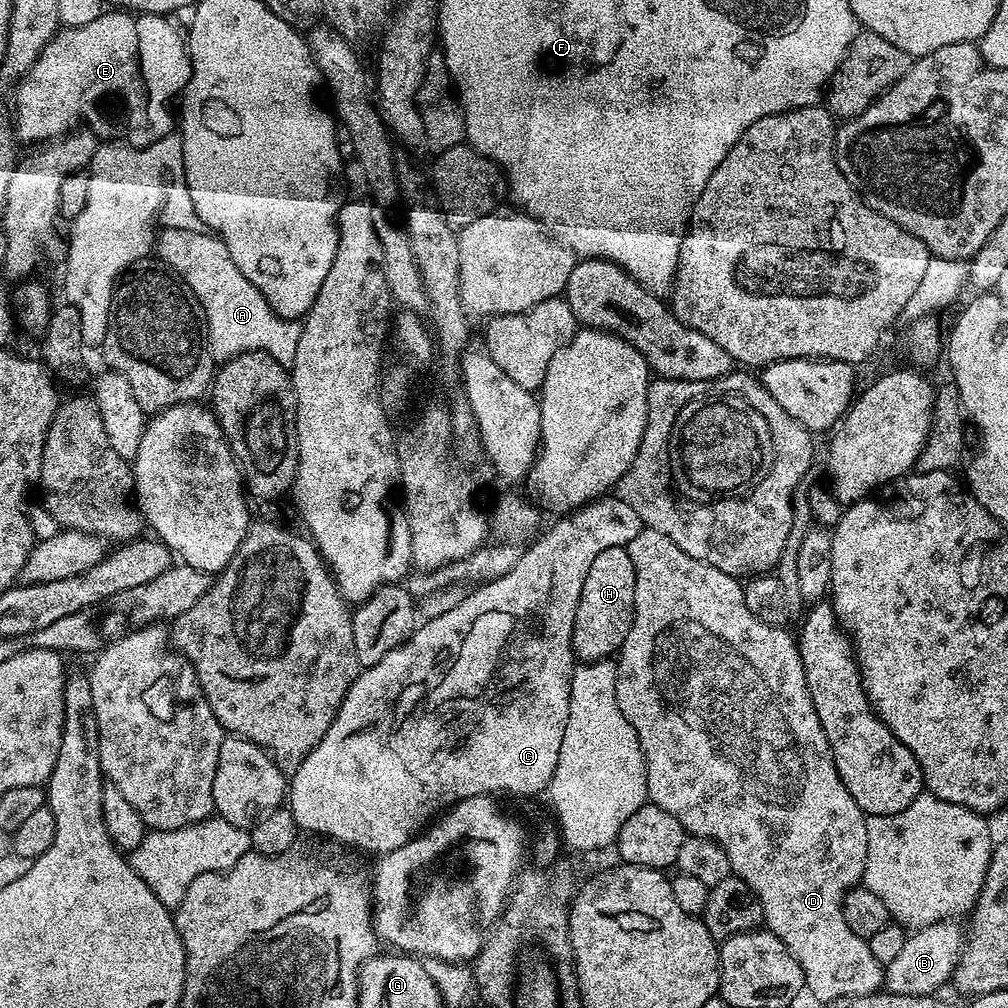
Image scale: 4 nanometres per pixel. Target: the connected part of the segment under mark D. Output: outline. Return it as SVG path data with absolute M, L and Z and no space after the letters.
M641 527L640 532L626 547L636 571L634 614L630 630L614 660L616 697L618 710L626 714L626 722L630 722L630 726L634 726L638 734L646 766L649 801L666 810L666 814L674 814L674 818L682 822L687 835L710 838L718 842L722 850L726 850L726 858L730 858L730 866L735 876L746 882L746 886L754 890L758 902L762 902L767 931L774 933L788 947L798 966L802 966L804 983L807 991L812 991L814 999L827 1002L843 996L869 996L871 992L881 991L884 968L874 958L874 954L870 954L867 940L854 934L854 930L846 926L846 918L842 914L844 893L863 881L867 852L866 817L858 802L850 798L850 790L842 786L842 778L838 778L830 742L826 742L822 722L818 722L818 714L806 686L806 674L797 637L787 627L754 618L754 614L746 610L744 584L737 577L706 562L690 558L690 554L678 550L678 546L674 546L674 542L666 538L666 534L658 534L658 530Z

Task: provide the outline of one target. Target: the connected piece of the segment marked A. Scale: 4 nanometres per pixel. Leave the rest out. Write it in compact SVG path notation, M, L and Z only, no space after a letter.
M163 228L159 229L154 240L155 255L170 265L186 281L194 298L198 298L205 316L205 335L212 359L223 362L242 353L264 352L290 368L298 350L301 323L282 319L273 311L266 298L262 298L262 290L258 290L258 286L254 286L238 266L234 266L234 258L230 258L230 250L226 250L219 236L207 231Z

